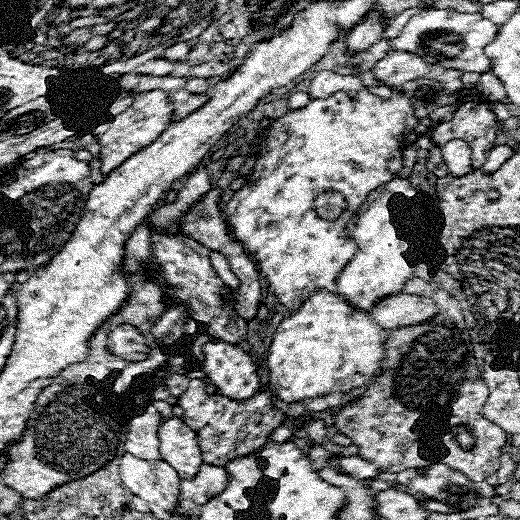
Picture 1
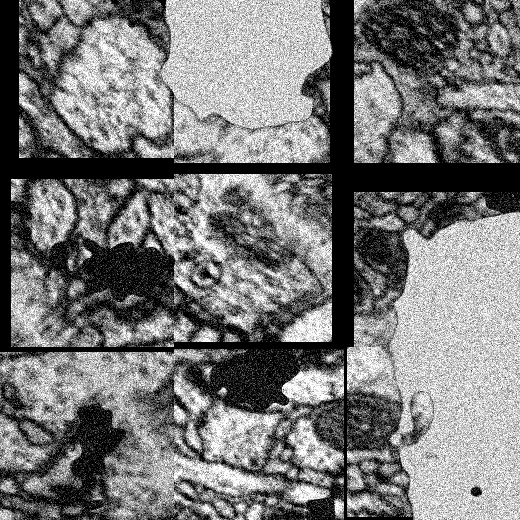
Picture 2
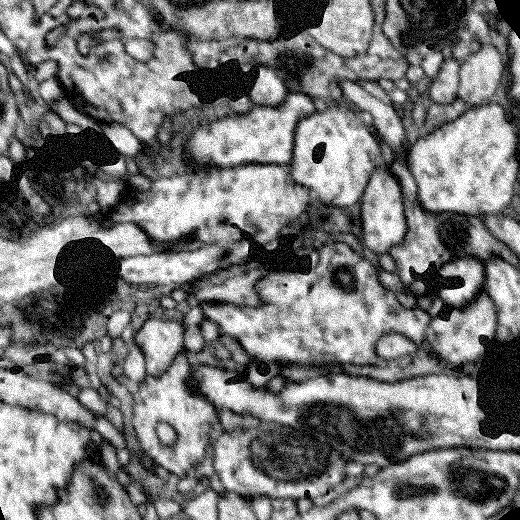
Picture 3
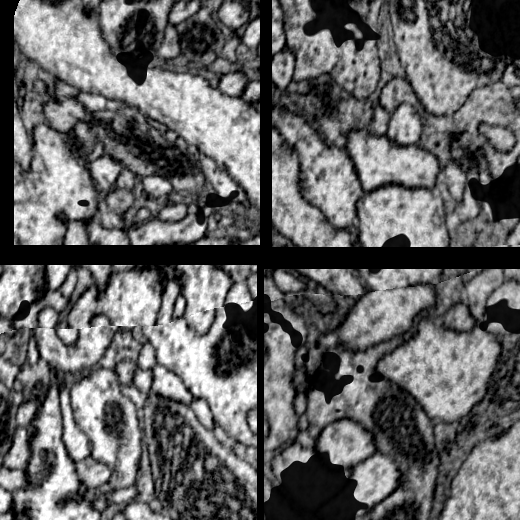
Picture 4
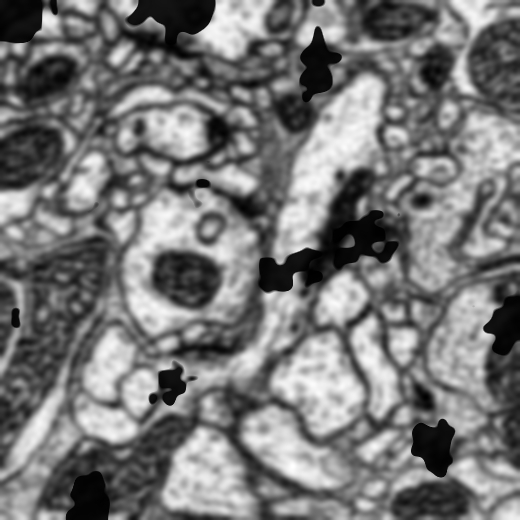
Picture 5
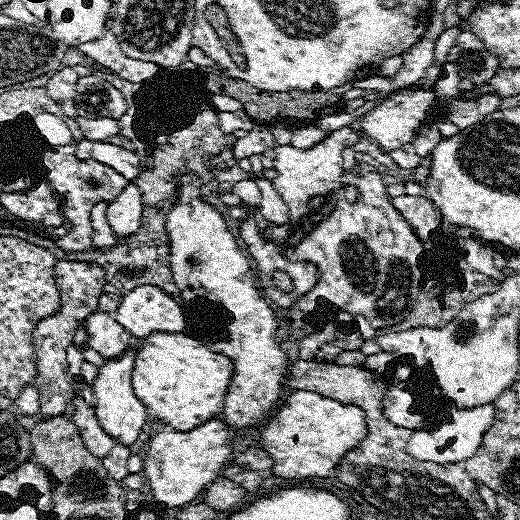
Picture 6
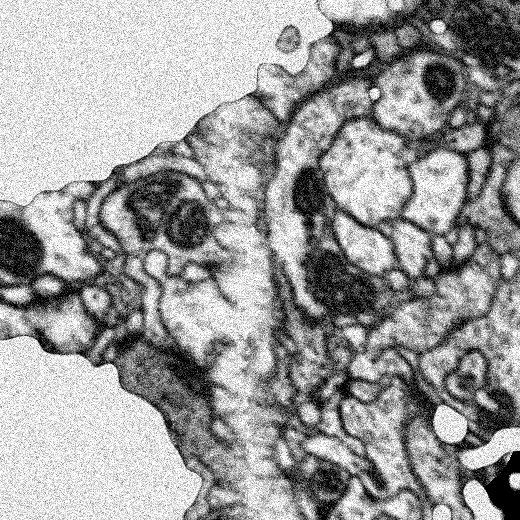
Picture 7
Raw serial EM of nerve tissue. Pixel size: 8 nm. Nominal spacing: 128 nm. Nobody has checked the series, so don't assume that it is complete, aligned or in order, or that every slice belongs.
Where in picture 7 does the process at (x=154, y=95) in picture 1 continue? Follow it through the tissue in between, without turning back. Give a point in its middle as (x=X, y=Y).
(x=193, y=311)

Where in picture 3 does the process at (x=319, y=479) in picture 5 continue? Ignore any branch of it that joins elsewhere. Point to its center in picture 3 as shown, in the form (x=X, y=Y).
(x=384, y=220)

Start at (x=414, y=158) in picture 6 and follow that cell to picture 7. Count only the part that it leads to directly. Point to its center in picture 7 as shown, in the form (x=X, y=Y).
(x=95, y=298)

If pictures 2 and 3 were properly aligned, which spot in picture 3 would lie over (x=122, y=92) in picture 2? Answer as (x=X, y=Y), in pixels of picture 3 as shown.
(x=475, y=154)

